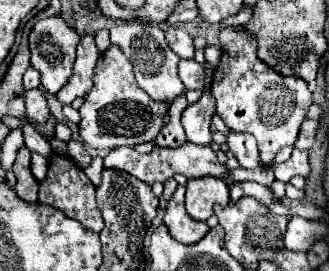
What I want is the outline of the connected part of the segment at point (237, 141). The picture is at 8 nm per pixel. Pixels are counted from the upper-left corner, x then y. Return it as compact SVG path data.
M229 131L227 145L229 145L229 151L239 159L241 167L245 167L245 169L257 169L257 167L261 167L257 143L255 143L255 137L251 133Z

